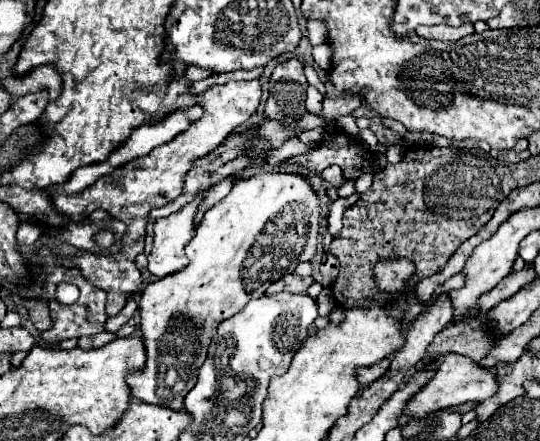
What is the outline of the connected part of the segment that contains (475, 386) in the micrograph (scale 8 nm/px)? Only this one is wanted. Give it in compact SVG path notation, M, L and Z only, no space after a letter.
M448 355L440 363L436 375L416 395L412 395L412 399L406 403L404 413L410 419L416 419L420 415L426 417L428 413L436 413L440 409L448 409L448 407L462 405L462 403L468 403L468 401L484 401L484 399L492 397L496 393L496 389L498 389L498 383L496 383L494 371L478 367L474 361L468 361L468 357Z

